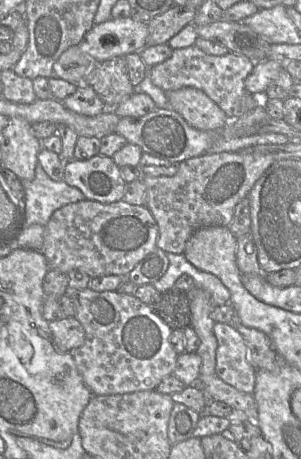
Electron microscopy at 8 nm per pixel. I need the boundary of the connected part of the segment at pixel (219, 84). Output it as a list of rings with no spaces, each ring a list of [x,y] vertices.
[[[196,45],[175,49],[170,58],[148,68],[152,83],[165,92],[183,87],[202,90],[227,115],[229,121],[235,120],[257,105],[259,95],[249,94],[245,89],[245,80],[252,72],[255,62],[243,54],[228,52],[222,56],[209,55]]]

